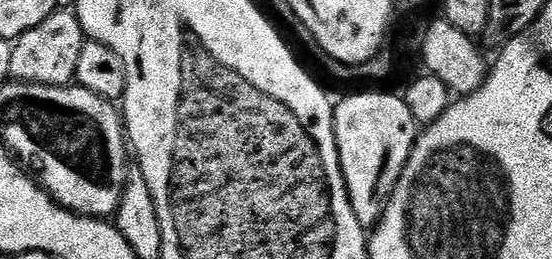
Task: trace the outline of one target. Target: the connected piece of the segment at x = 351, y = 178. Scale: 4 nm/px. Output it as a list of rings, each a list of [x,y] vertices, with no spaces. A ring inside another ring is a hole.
[[[399,93],[352,94],[335,103],[332,123],[336,129],[340,167],[354,216],[358,216],[364,227],[375,227],[384,215],[388,197],[394,192],[402,168],[414,148],[418,123]]]

